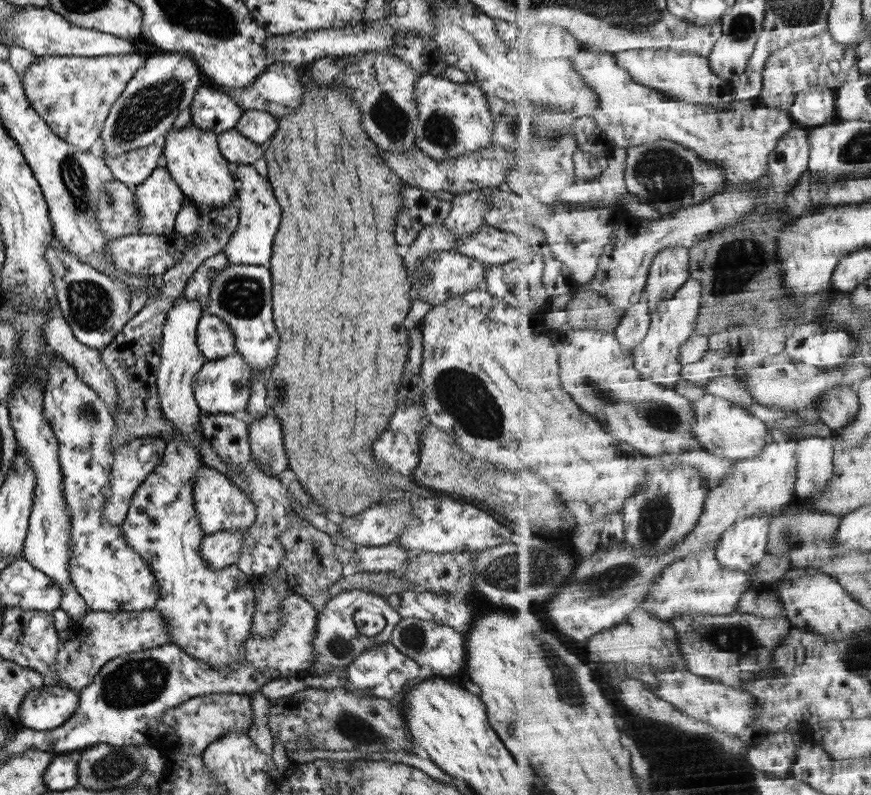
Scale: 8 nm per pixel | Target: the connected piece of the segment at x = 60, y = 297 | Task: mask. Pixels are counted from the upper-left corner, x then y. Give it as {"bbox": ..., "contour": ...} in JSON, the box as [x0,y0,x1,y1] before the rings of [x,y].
{"bbox":[45,237,130,350],"contour":[[[54,237],[46,246],[45,256],[54,278],[58,309],[63,319],[67,320],[67,327],[71,329],[75,341],[97,350],[109,345],[130,320],[127,318],[130,290],[122,282],[111,280],[108,276],[76,260],[75,256]]]}

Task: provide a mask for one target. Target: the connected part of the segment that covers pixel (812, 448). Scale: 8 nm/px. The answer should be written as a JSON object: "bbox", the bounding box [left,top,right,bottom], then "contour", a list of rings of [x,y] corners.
{"bbox":[796,436,835,499],"contour":[[[803,436],[798,444],[796,494],[807,499],[822,493],[835,469],[833,437]]]}

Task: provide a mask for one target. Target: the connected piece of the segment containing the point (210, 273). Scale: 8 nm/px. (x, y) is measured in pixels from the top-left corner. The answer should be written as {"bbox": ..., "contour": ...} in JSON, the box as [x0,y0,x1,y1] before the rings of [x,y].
{"bbox":[182,252,228,306],"contour":[[[222,252],[202,260],[182,286],[182,298],[196,300],[199,304],[205,306],[212,280],[217,276],[217,273],[228,265],[227,259]]]}

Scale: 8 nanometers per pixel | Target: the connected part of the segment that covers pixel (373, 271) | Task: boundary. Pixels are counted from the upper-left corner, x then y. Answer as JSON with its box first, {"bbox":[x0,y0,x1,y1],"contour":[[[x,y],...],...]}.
{"bbox":[262,66,417,518],"contour":[[[292,66],[304,95],[299,106],[285,116],[277,119],[275,132],[267,143],[263,144],[262,156],[266,162],[266,179],[272,187],[272,191],[280,206],[280,221],[273,235],[271,243],[271,256],[267,267],[270,272],[270,307],[273,314],[274,328],[279,336],[279,346],[275,356],[275,363],[267,372],[264,386],[266,396],[271,399],[272,405],[269,409],[279,419],[282,430],[282,445],[288,462],[288,470],[293,471],[298,483],[306,490],[312,499],[321,506],[321,514],[327,511],[338,512],[342,518],[353,516],[362,510],[369,508],[379,502],[382,492],[385,489],[413,490],[417,484],[413,483],[411,475],[401,476],[395,472],[383,471],[371,454],[371,444],[375,437],[387,426],[387,421],[397,406],[395,390],[403,365],[407,362],[408,332],[404,325],[404,319],[412,303],[409,295],[409,272],[405,269],[401,256],[395,248],[397,243],[393,239],[394,222],[396,214],[402,205],[401,189],[407,186],[378,155],[378,148],[368,137],[360,125],[361,112],[358,104],[344,91],[338,87],[339,80],[336,77],[329,77],[331,82],[326,86],[320,86],[310,77],[310,71],[305,71],[303,66]]]}

